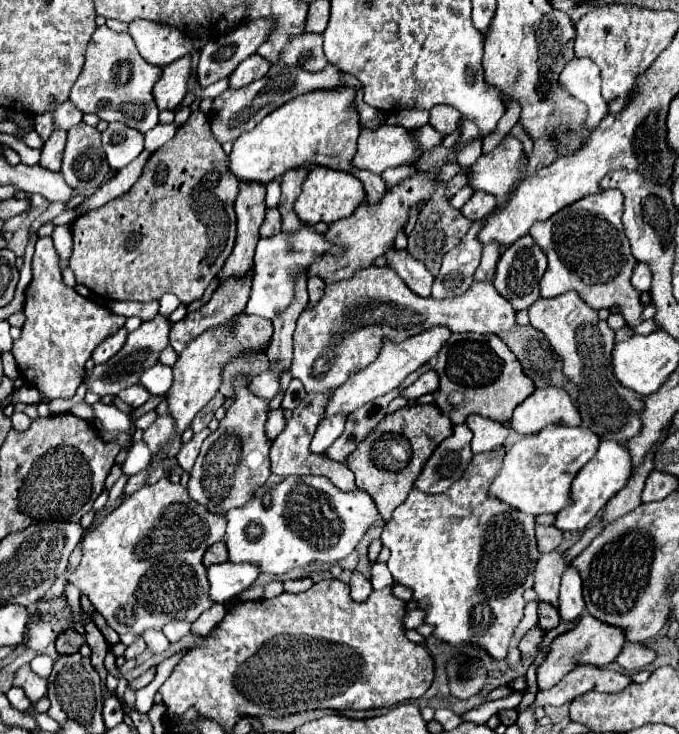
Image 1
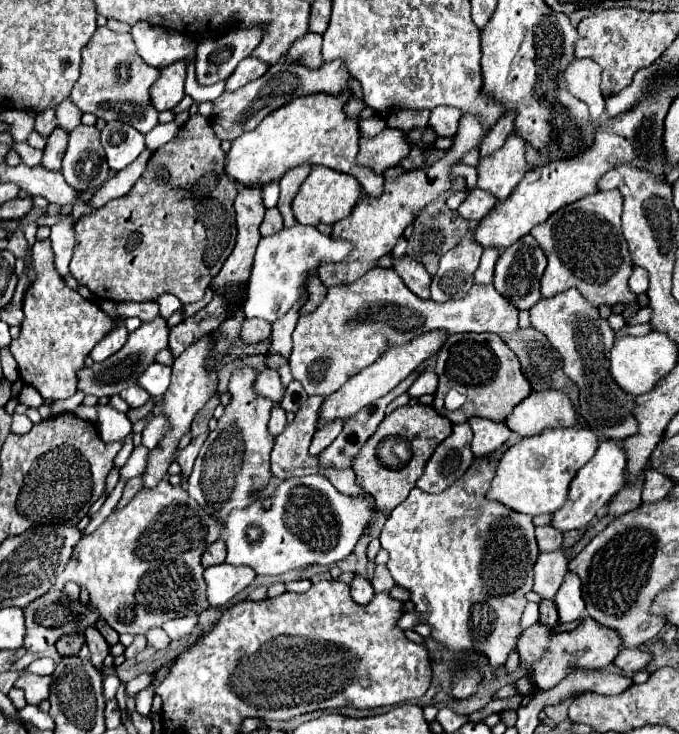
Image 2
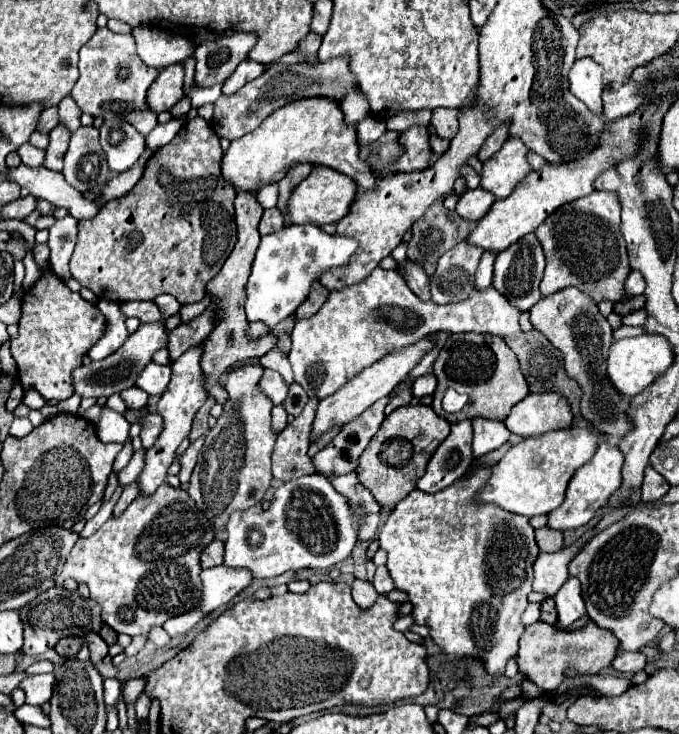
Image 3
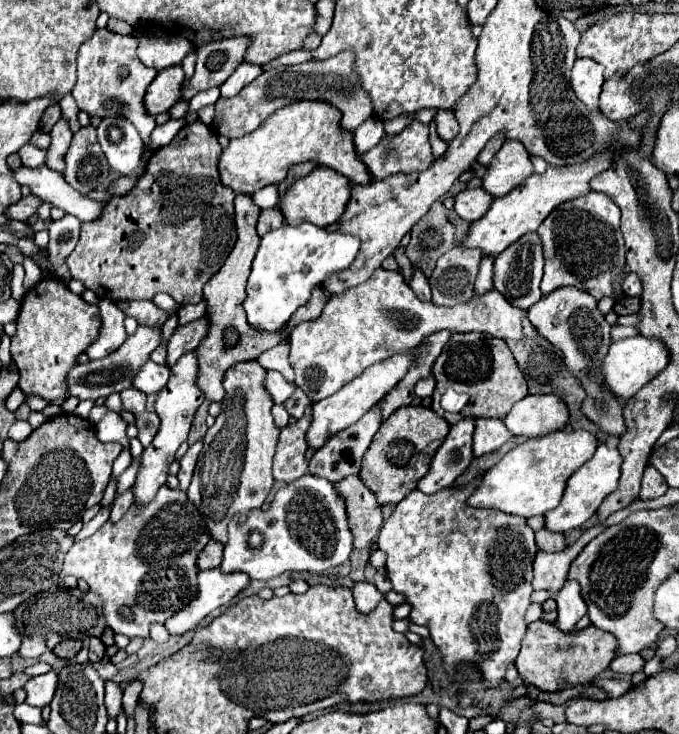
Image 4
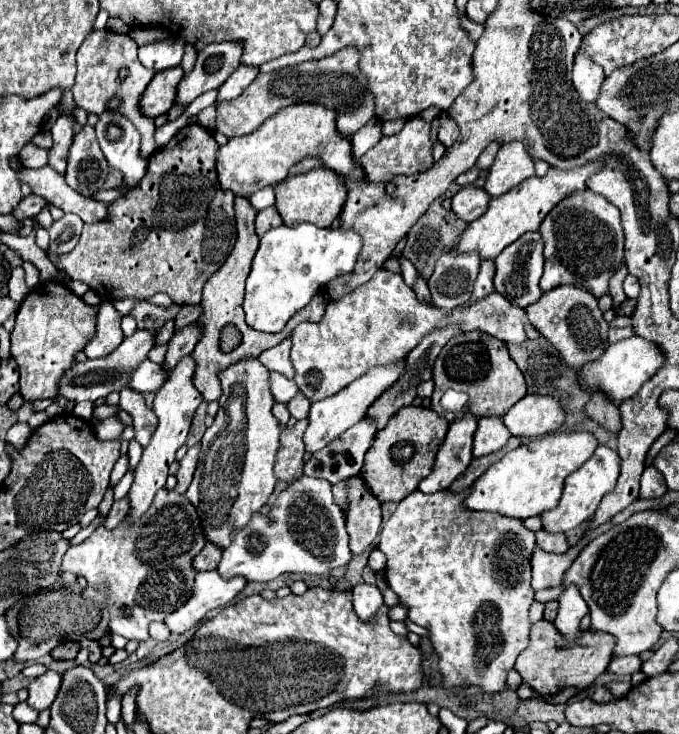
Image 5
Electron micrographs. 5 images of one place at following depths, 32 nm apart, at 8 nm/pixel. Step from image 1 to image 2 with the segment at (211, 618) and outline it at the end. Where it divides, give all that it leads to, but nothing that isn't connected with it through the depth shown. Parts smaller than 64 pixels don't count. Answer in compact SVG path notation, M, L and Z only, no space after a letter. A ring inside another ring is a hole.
M213 607L203 611L199 616L198 626L204 631L209 631L221 618L223 610L220 607Z

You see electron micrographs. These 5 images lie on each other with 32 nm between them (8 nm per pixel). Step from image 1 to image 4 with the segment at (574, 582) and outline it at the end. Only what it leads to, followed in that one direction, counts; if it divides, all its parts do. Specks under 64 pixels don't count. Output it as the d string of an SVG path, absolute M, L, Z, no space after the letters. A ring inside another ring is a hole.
M568 580L562 590L556 594L558 618L556 626L562 632L574 632L574 624L586 614L586 604L580 594L580 584L576 580Z

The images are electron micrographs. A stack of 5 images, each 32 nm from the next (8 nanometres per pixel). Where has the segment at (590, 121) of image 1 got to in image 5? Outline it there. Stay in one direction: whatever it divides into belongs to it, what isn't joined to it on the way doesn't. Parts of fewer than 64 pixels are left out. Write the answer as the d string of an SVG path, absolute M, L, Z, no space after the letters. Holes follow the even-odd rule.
M576 54L576 62L574 62L574 70L572 70L572 84L574 84L574 90L578 92L578 96L586 104L596 104L602 82L604 82L602 68L598 64L594 64L590 58Z

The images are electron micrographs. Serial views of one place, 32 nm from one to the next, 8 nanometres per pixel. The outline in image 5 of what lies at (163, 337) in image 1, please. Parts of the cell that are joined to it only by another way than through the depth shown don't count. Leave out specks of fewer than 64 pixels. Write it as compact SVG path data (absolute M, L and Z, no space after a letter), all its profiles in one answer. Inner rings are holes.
M136 330L112 354L98 358L98 360L86 360L86 362L72 364L72 368L64 374L64 380L60 380L62 398L76 400L76 402L82 402L82 400L94 402L98 398L106 398L110 392L120 392L122 388L128 388L128 378L148 358L148 352L154 346L156 346L156 332Z

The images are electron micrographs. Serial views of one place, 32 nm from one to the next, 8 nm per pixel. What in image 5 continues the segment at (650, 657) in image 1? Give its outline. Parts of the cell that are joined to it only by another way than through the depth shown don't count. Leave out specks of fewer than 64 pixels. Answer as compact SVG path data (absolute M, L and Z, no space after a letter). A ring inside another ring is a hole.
M616 656L608 666L608 670L614 674L634 674L640 668L642 668L640 656Z

